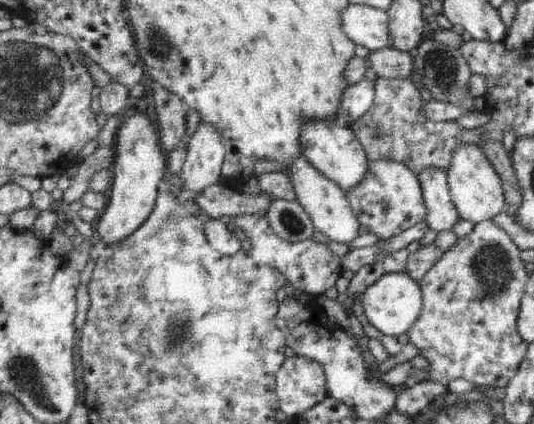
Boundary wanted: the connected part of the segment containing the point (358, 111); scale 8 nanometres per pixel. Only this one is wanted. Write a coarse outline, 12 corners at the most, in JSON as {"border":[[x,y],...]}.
{"border":[[362,79],[344,91],[337,110],[348,127],[372,108],[375,80]]}

